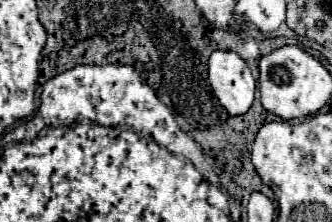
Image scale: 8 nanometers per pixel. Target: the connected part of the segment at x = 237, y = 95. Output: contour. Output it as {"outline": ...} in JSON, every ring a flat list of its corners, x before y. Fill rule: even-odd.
{"outline":[[213,51,209,57,209,83,229,115,243,115,253,105,255,79,247,63,233,51]]}

